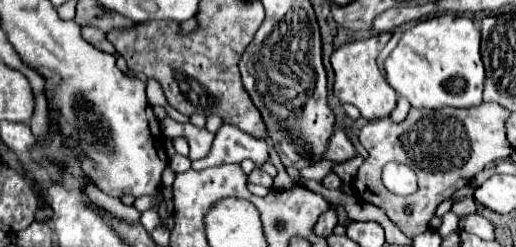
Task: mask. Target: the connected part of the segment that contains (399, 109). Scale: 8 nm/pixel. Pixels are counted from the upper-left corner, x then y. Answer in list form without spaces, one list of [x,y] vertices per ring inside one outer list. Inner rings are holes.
[[[400,97],[400,99],[398,99],[396,109],[390,113],[390,119],[392,119],[392,121],[402,121],[402,119],[408,115],[410,107],[412,107],[412,105],[410,105],[410,103],[408,103],[404,97]]]

